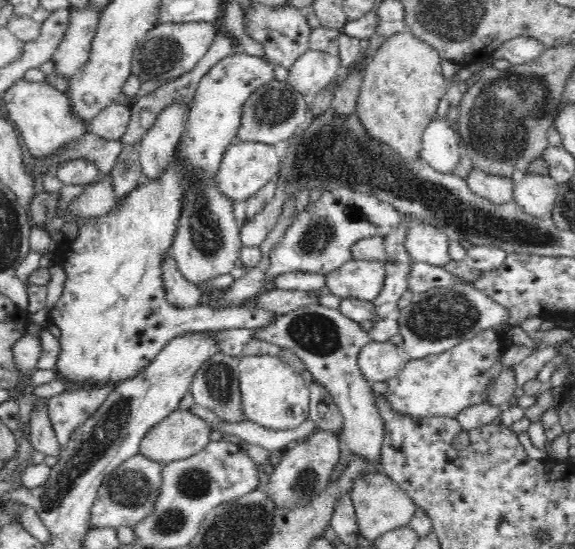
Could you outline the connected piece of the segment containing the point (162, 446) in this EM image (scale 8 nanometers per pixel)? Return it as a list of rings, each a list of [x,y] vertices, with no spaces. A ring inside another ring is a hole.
[[[178,409],[146,433],[146,437],[140,443],[140,454],[161,464],[186,459],[200,453],[210,443],[210,433],[212,433],[210,423],[194,415],[190,410]]]

